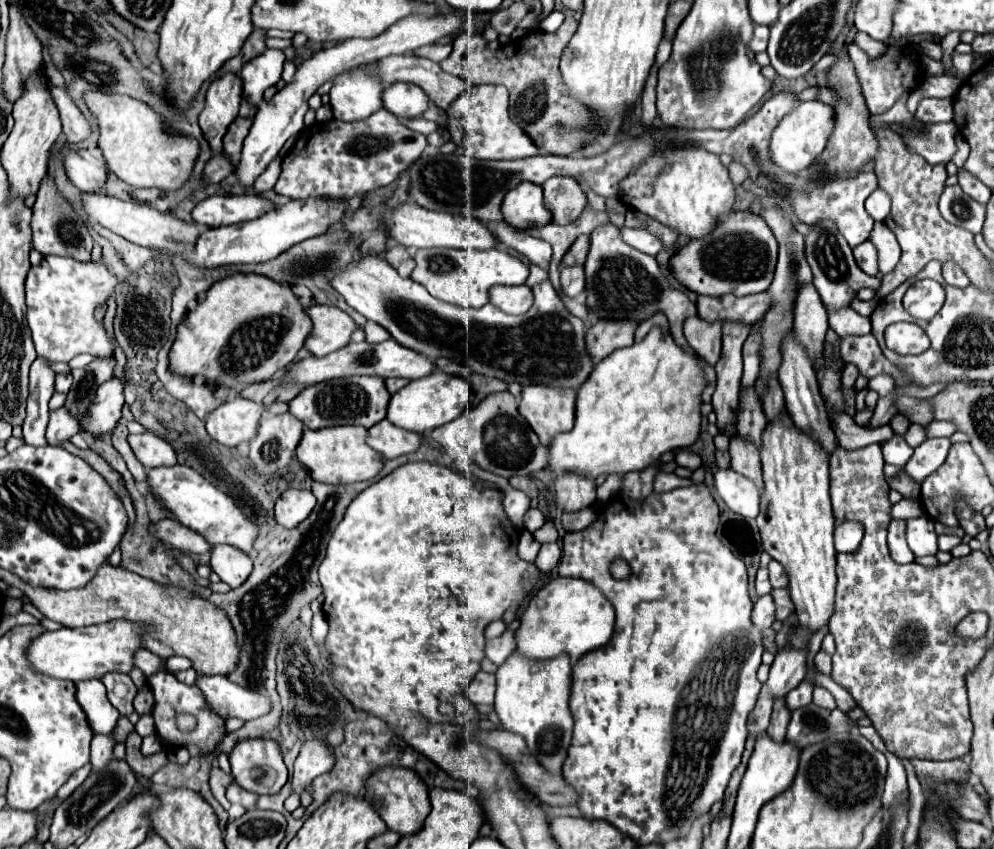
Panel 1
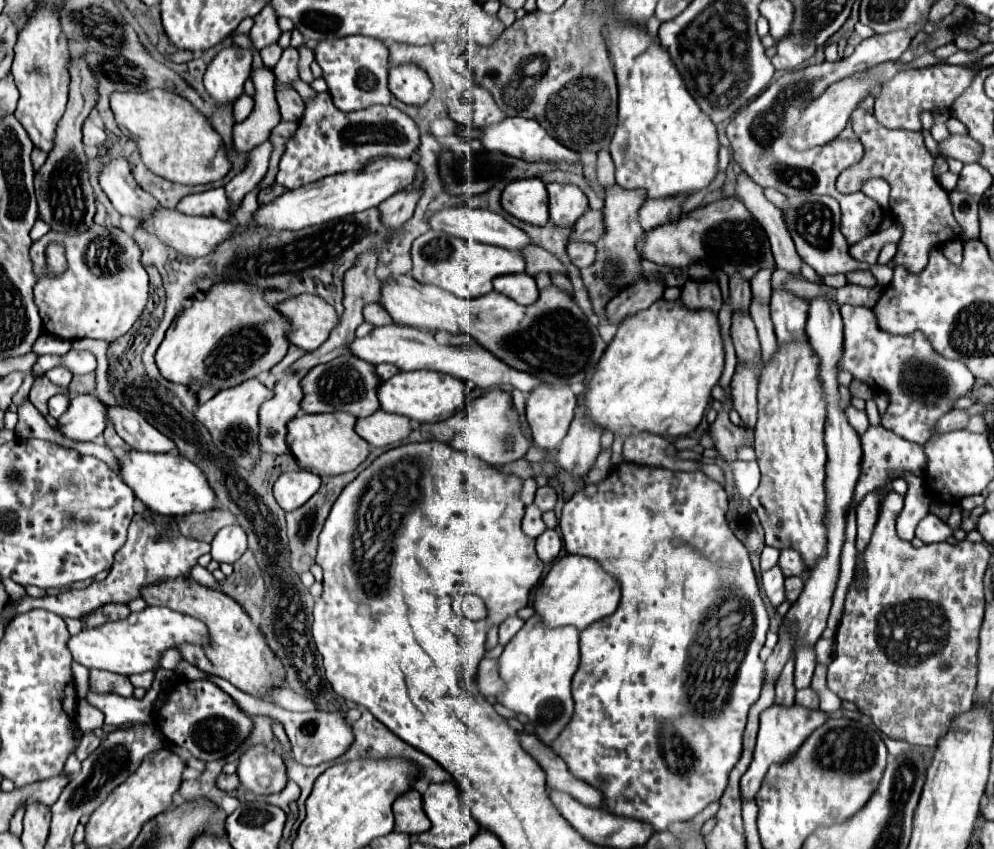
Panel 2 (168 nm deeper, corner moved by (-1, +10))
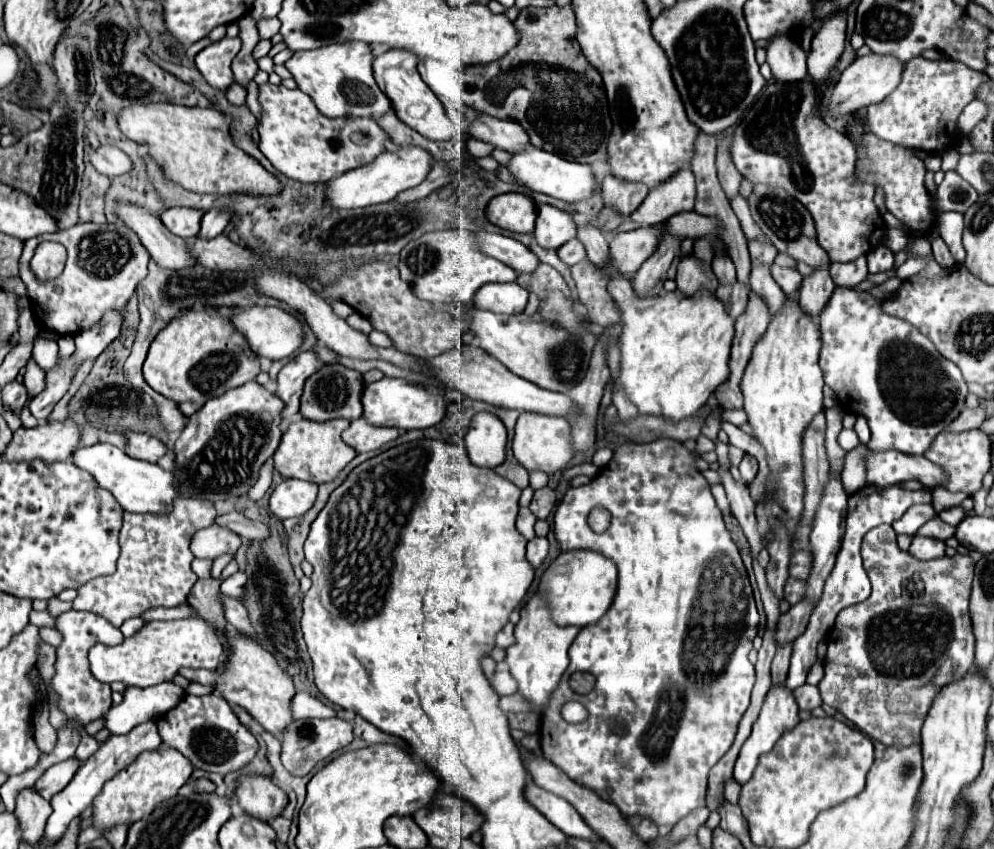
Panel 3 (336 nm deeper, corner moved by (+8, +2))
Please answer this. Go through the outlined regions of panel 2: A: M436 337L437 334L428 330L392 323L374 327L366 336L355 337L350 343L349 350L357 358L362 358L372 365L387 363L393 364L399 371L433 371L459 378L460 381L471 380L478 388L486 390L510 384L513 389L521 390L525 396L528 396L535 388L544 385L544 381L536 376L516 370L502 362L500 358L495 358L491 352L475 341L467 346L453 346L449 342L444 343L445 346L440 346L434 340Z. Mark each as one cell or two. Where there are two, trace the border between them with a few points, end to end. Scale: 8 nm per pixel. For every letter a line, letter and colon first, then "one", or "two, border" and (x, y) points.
A: one

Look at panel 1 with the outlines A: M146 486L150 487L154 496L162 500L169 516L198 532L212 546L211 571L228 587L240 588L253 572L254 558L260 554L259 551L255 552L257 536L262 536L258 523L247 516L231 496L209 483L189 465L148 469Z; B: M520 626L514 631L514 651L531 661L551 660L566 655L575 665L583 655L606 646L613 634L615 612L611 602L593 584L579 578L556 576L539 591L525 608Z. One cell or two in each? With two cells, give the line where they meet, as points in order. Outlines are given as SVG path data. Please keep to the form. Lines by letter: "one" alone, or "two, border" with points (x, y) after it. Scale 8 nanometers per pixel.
A: two, border (212, 547), (222, 544), (234, 546), (253, 558)
B: one

